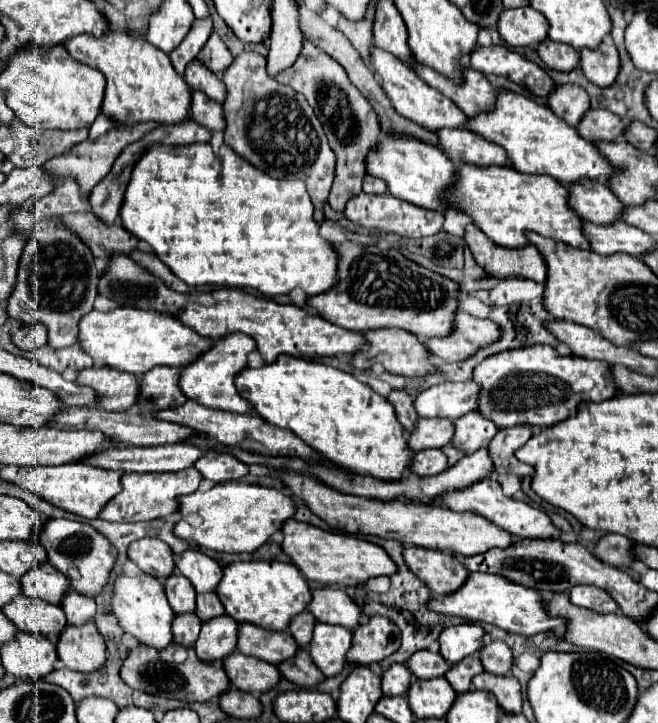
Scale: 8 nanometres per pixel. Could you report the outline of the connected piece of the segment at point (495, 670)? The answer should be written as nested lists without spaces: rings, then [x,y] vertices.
[[[492,641],[490,645],[486,645],[480,651],[480,659],[484,669],[492,675],[508,675],[514,665],[512,649],[502,641]]]

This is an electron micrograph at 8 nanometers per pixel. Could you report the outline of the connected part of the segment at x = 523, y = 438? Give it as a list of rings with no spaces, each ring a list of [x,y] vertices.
[[[530,425],[498,429],[498,433],[492,437],[492,443],[488,443],[488,453],[492,455],[492,463],[496,467],[496,473],[500,473],[500,475],[512,473],[518,477],[532,475],[534,469],[514,457],[514,451],[520,445],[524,445],[530,439],[530,435],[532,435]]]

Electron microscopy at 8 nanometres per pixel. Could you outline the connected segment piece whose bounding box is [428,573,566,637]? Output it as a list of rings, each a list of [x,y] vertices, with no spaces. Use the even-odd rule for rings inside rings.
[[[470,573],[468,579],[460,589],[454,593],[448,593],[444,597],[436,597],[428,601],[428,609],[436,611],[440,615],[458,615],[466,621],[482,621],[492,623],[504,631],[518,633],[518,635],[536,635],[544,631],[562,629],[566,625],[560,617],[548,617],[542,607],[542,597],[538,591],[516,585],[502,575],[490,575],[490,573]]]

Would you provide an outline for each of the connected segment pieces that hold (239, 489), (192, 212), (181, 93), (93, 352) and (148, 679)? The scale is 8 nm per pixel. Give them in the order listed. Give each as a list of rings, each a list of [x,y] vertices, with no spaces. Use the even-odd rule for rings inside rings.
[[[240,481],[216,483],[212,489],[190,493],[178,499],[178,513],[184,517],[174,525],[174,535],[220,553],[252,553],[294,515],[290,497],[276,489]]]
[[[156,143],[150,149],[142,153],[142,157],[134,163],[130,181],[126,185],[126,197],[120,209],[120,219],[122,227],[136,235],[140,241],[146,241],[152,251],[164,261],[184,283],[196,287],[196,285],[218,285],[218,287],[252,287],[258,289],[260,293],[274,297],[274,295],[284,295],[292,291],[294,287],[300,287],[306,295],[318,295],[328,291],[336,283],[336,265],[338,265],[338,255],[332,249],[332,245],[318,235],[318,225],[312,219],[314,205],[310,201],[310,195],[306,191],[304,181],[286,181],[286,179],[274,179],[266,175],[264,171],[252,167],[248,161],[238,157],[228,145],[222,147],[218,153],[212,149],[210,143],[194,143],[194,145],[162,145]]]
[[[108,27],[104,31],[104,35],[94,37],[94,35],[76,35],[68,41],[64,41],[66,51],[80,63],[94,67],[98,71],[104,73],[106,77],[106,93],[104,93],[104,103],[102,103],[102,113],[112,115],[116,119],[118,125],[122,123],[134,123],[134,121],[158,121],[162,125],[172,125],[172,123],[180,123],[182,119],[188,117],[188,109],[190,109],[190,91],[184,83],[184,79],[174,71],[168,55],[164,51],[160,51],[158,47],[152,47],[144,35],[140,35],[134,29],[114,29]]]
[[[118,307],[108,313],[92,309],[88,315],[84,315],[84,319],[78,323],[78,343],[94,359],[94,365],[142,375],[156,365],[184,367],[196,355],[206,351],[212,345],[212,339],[196,335],[196,331],[182,325],[172,315]]]
[[[174,643],[162,651],[148,645],[130,649],[130,655],[124,661],[120,675],[130,687],[138,691],[158,695],[158,697],[168,697],[168,699],[182,699],[188,703],[212,701],[218,699],[222,693],[230,691],[230,679],[224,671],[222,661],[212,661],[212,663],[200,661],[194,649],[178,647],[174,651]]]

